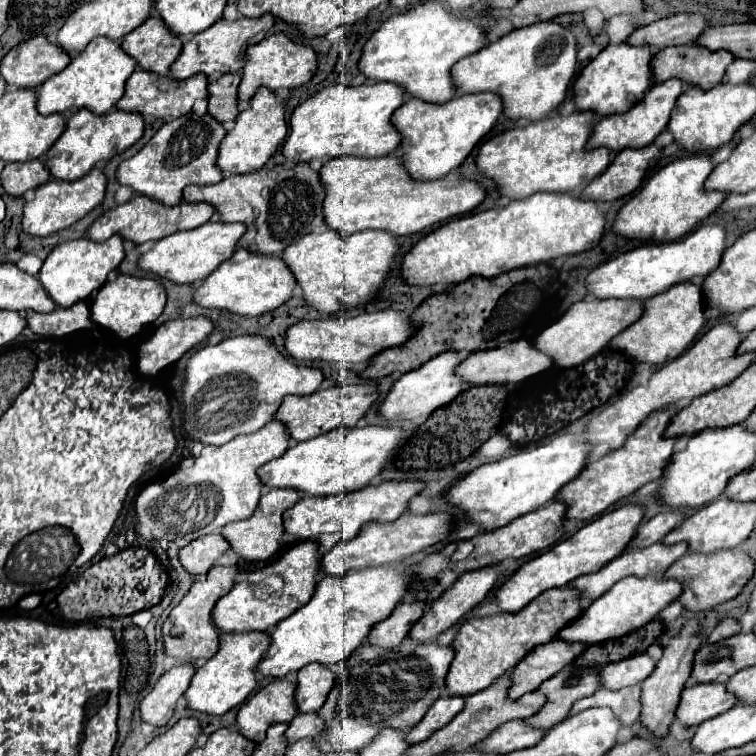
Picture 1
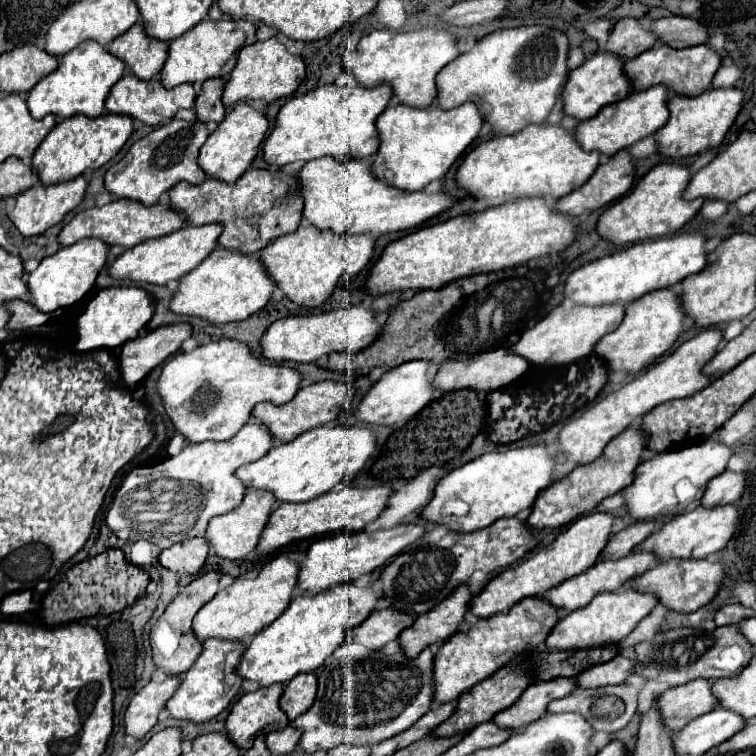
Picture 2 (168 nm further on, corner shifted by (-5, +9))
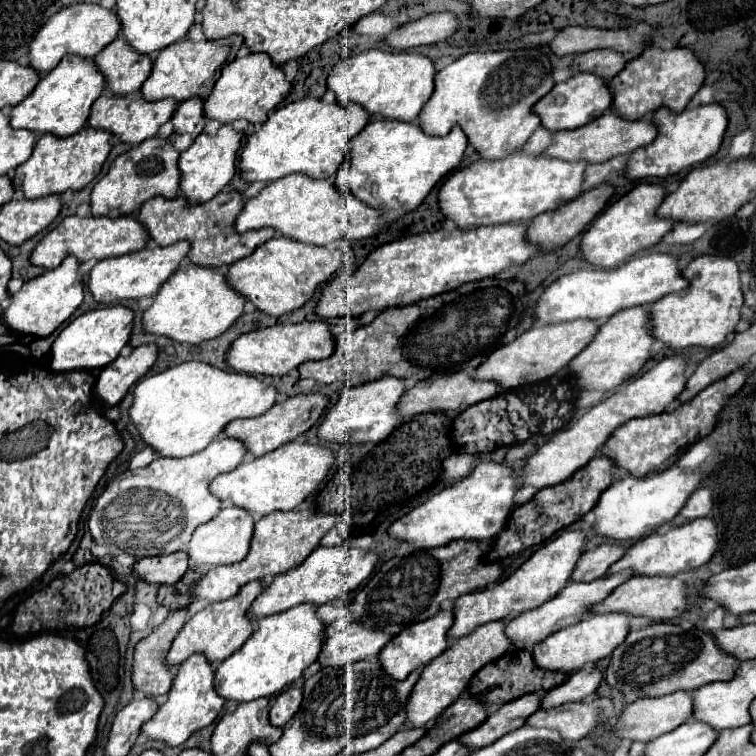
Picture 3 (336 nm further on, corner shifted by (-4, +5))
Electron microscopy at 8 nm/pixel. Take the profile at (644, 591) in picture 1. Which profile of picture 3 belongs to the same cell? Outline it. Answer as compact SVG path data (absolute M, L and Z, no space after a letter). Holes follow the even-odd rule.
M599 613L599 615L589 615L583 621L569 625L545 641L537 643L533 647L533 659L539 667L543 669L553 669L553 671L577 671L587 663L595 663L603 657L607 657L617 645L625 641L629 635L629 623L633 617L629 613Z

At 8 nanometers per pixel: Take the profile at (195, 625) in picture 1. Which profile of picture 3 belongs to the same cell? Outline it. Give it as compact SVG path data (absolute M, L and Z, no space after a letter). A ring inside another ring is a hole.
M177 609L167 615L167 619L153 629L153 633L141 639L135 647L133 663L133 687L151 697L165 695L173 683L173 667L165 663L165 653L171 641L185 625L187 609Z

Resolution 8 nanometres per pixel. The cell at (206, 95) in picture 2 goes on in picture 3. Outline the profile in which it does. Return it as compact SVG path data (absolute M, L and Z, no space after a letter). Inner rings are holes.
M193 97L193 99L187 99L187 101L179 103L177 113L171 117L177 133L191 133L193 137L201 135L201 131L205 127L203 103L205 101L201 97Z

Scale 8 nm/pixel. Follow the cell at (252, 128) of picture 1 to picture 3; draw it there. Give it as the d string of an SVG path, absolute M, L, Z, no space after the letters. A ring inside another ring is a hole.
M221 125L215 135L201 133L193 145L181 153L179 169L181 169L181 193L193 203L205 203L213 199L235 175L237 153L241 149L243 133L235 131L231 125Z

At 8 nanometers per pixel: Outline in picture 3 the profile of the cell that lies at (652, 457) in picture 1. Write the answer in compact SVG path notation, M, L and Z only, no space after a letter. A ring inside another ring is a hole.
M595 455L583 469L579 469L567 481L553 485L553 487L545 487L529 503L515 507L513 515L507 521L507 527L497 537L495 545L491 547L493 551L489 553L487 559L497 561L497 559L503 559L515 551L523 551L527 547L545 543L555 533L559 533L561 529L565 529L571 523L575 523L577 519L581 519L585 513L589 513L597 505L599 495L613 483L613 469L615 469L615 463L611 457Z

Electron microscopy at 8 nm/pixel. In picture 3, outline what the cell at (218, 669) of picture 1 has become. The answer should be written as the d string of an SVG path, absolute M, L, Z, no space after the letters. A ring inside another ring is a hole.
M203 653L189 657L187 661L183 661L177 669L177 675L173 679L173 687L167 695L167 701L163 705L159 705L159 711L153 715L151 721L147 721L141 731L145 735L149 735L151 739L161 739L167 745L181 745L183 741L189 739L191 733L211 725L217 715L223 709L225 699L217 697L217 691L213 689L213 665L207 661L207 657Z

